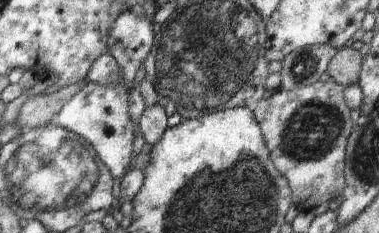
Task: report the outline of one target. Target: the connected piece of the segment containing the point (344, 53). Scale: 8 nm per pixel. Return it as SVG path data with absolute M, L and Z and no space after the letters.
M342 47L330 60L327 71L331 80L343 87L358 84L363 55L353 47Z

